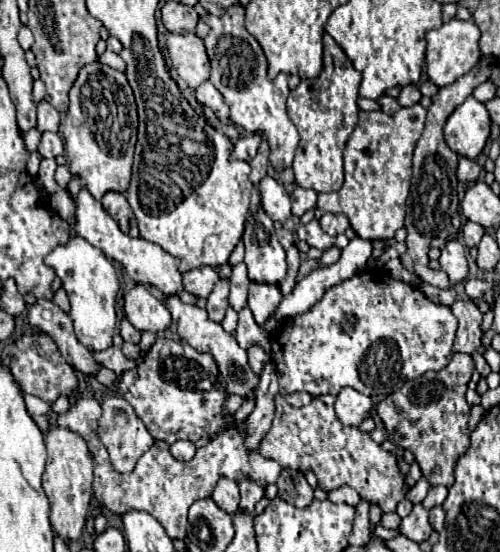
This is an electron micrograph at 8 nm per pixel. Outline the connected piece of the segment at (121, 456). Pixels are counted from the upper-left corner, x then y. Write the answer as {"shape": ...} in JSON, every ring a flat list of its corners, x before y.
{"shape":[[110,395,104,399,102,403,102,417,98,421,98,435,100,441,106,445,108,453,110,453,110,461,112,467,120,473,130,473,136,465,136,461,152,447,154,439,148,433,148,429,144,427,144,423,140,423,140,419,136,417,134,409,128,405,128,401,124,397,118,395]]}

